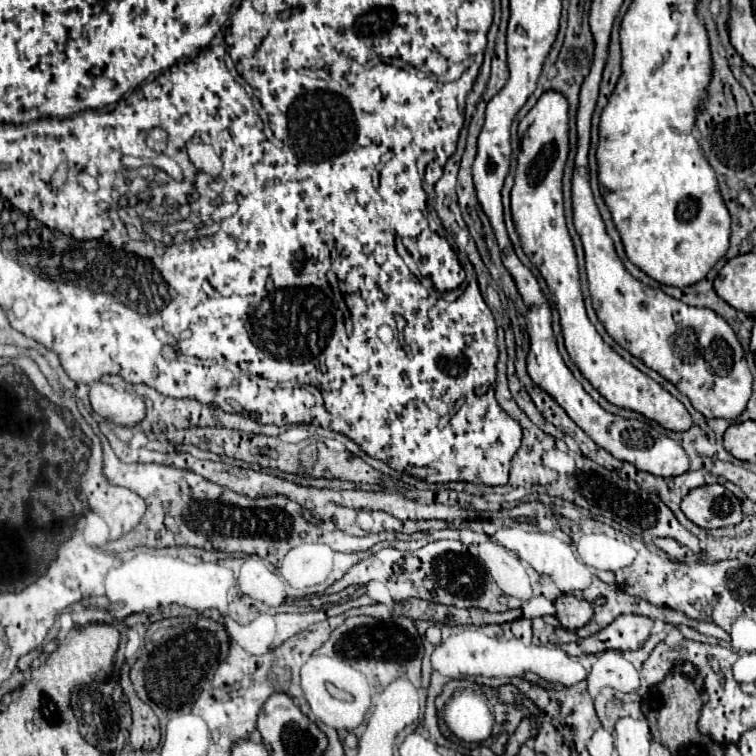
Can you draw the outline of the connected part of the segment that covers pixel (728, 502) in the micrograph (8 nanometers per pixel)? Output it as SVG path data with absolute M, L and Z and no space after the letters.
M721 484L691 490L681 502L683 514L701 528L735 526L743 520L741 500Z

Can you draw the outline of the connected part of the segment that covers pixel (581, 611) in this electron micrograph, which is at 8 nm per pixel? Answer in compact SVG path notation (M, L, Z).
M563 594L555 600L555 610L557 610L557 620L561 622L563 628L575 630L585 626L593 618L593 608L585 598L577 598L573 594Z

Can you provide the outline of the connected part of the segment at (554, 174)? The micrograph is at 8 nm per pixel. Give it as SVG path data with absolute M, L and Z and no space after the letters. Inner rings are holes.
M545 92L539 98L539 102L527 112L527 116L519 122L519 134L521 134L521 158L517 158L515 184L511 188L511 214L515 230L521 238L523 252L539 268L551 294L555 296L557 310L561 316L565 348L573 364L593 384L593 388L611 404L635 410L645 418L659 422L667 430L673 432L689 430L693 420L691 414L685 410L685 406L655 380L645 376L633 364L625 362L609 344L605 344L585 314L575 250L563 216L561 178L569 154L567 100L557 92Z

